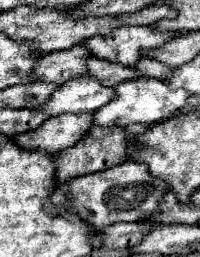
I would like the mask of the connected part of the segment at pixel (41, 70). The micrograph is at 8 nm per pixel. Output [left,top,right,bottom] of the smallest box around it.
[35,44,91,84]

